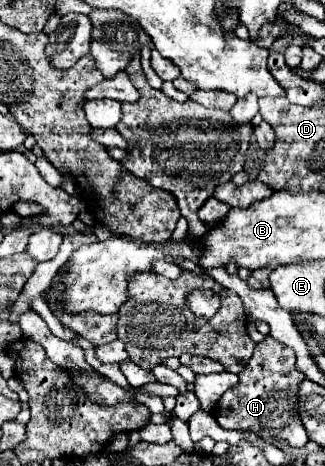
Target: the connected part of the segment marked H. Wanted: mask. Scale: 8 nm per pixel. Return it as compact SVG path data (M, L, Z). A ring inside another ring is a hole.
M267 337L257 343L253 357L247 367L239 373L237 387L229 389L215 407L217 423L223 429L241 429L255 431L261 437L273 437L275 441L285 441L289 447L305 447L309 441L305 427L299 419L297 409L297 389L305 379L301 371L295 367L295 353L289 347L283 347L275 339Z

